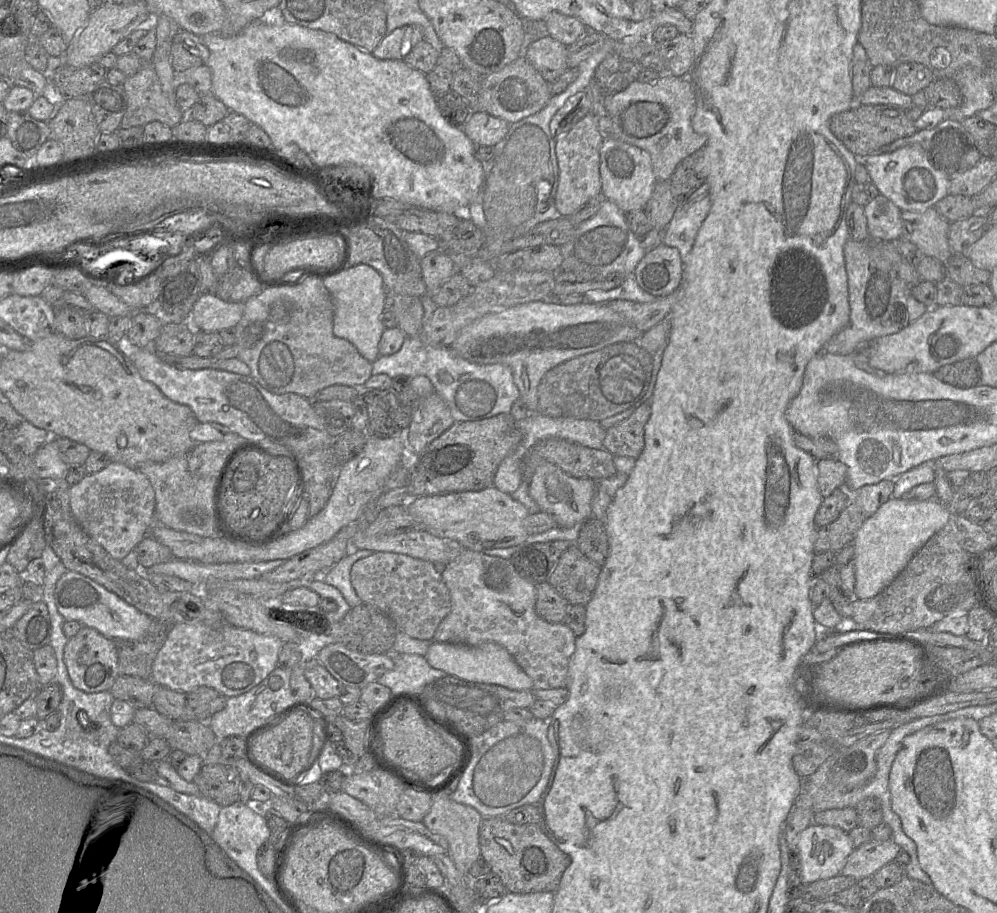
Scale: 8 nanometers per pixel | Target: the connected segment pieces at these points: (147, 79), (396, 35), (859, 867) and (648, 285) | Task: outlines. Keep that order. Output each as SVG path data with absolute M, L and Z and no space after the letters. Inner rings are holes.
M150 64L125 79L127 96L126 111L120 128L144 126L159 121L173 128L185 119L186 114L178 107L175 93L164 92L159 78Z
M420 25L403 26L385 35L371 54L380 60L403 60L423 40Z
M870 840L854 848L840 874L856 881L872 876L887 863L893 862L900 847L892 840L876 842Z
M661 244L645 253L633 276L644 291L655 297L663 297L679 288L684 266L676 248Z

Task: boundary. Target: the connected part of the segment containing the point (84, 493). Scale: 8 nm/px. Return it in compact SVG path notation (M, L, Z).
M114 461L70 486L69 503L82 529L119 562L148 535L154 524L155 492L149 479Z

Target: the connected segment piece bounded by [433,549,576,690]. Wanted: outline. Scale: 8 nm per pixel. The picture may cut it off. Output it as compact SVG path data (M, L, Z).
M463 549L442 569L442 579L451 597L451 611L439 624L433 641L475 646L494 642L503 646L532 679L535 689L565 688L576 636L566 623L549 623L535 610L536 585L521 577L509 559Z

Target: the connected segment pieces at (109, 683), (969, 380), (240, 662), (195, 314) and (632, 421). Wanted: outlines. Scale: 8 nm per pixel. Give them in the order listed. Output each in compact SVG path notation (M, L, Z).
M82 626L74 636L67 640L64 661L69 678L75 687L87 693L111 690L119 676L118 654L114 641L88 626Z
M966 358L941 366L933 375L941 382L967 389L980 385L981 370L975 358Z
M229 623L218 629L205 624L175 624L169 627L167 638L153 662L151 679L158 686L183 693L207 686L226 698L239 696L260 684L277 667L278 652L282 644L276 636L259 634Z
M201 294L190 314L195 331L219 332L234 328L241 320L245 302L227 302L216 294Z
M650 400L643 402L630 417L606 430L604 448L615 456L637 459L645 445L644 428L651 415Z

